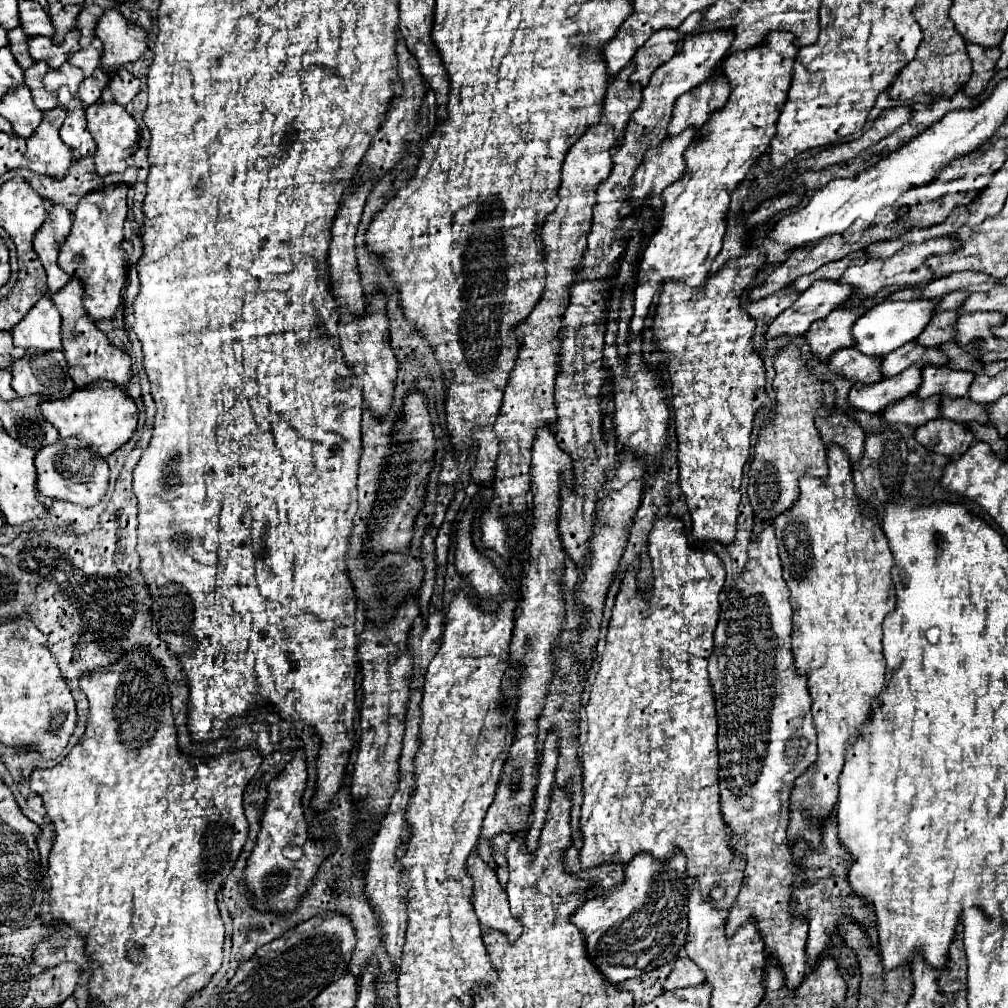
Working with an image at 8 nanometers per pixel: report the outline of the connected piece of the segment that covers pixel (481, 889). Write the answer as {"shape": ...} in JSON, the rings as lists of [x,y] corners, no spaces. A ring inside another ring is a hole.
{"shape":[[[472,852],[466,862],[466,874],[474,880],[470,902],[480,920],[480,926],[504,932],[506,938],[514,944],[522,934],[522,926],[510,914],[508,898],[496,878],[496,872],[484,866],[484,862],[476,858],[476,852]]]}

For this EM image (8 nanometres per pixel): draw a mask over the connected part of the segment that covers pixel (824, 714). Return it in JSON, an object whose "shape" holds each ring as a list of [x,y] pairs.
{"shape":[[[836,446],[828,448],[828,476],[824,480],[820,478],[812,478],[812,476],[804,476],[800,478],[800,492],[802,498],[792,506],[792,510],[788,510],[788,514],[780,516],[774,520],[776,526],[776,538],[778,538],[778,550],[780,550],[780,560],[782,560],[782,570],[784,570],[784,580],[788,584],[790,590],[790,604],[792,604],[792,654],[794,654],[794,664],[796,664],[796,674],[804,674],[808,680],[808,692],[812,698],[812,718],[814,718],[814,726],[816,726],[816,734],[818,734],[818,758],[816,762],[804,770],[800,774],[800,778],[796,778],[792,794],[790,794],[790,824],[788,824],[788,846],[794,846],[794,842],[798,838],[806,840],[806,844],[810,848],[818,848],[822,842],[822,826],[824,822],[834,814],[834,806],[836,806],[836,790],[838,790],[838,774],[842,772],[844,766],[844,758],[846,758],[846,750],[850,742],[856,742],[856,738],[860,738],[860,726],[870,722],[870,712],[872,712],[872,704],[878,698],[880,690],[884,690],[884,674],[886,674],[886,662],[882,656],[882,620],[884,616],[888,616],[890,612],[894,612],[894,604],[896,604],[896,592],[894,592],[894,584],[890,578],[890,568],[894,564],[890,548],[888,548],[888,538],[880,526],[880,520],[876,522],[868,522],[868,518],[864,518],[864,514],[860,514],[860,502],[856,502],[856,494],[854,494],[854,480],[852,480],[852,468],[848,466],[848,458],[844,458],[842,450],[836,450]]]}

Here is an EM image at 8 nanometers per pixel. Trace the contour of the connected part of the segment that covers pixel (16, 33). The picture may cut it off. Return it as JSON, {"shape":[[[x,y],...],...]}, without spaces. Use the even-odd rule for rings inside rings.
{"shape":[[[22,28],[10,30],[10,32],[8,32],[8,42],[10,42],[10,50],[12,50],[16,62],[18,62],[24,70],[28,70],[28,68],[34,64],[34,60],[32,60],[30,52],[28,52],[28,36],[24,34],[24,30],[22,30]]]}

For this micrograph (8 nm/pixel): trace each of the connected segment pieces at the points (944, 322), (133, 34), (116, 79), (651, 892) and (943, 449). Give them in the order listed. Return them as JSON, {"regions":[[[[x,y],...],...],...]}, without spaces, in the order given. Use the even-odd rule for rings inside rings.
{"regions":[[[[952,292],[946,294],[936,302],[936,308],[932,312],[932,318],[928,326],[922,330],[922,334],[916,338],[918,344],[924,346],[940,346],[952,338],[952,322],[956,322],[956,302],[962,302],[966,292]]],[[[106,10],[96,24],[96,38],[102,40],[104,52],[100,68],[116,72],[118,68],[136,62],[144,54],[146,30],[124,18],[118,10]]],[[[124,68],[124,70],[118,70],[116,74],[112,74],[110,84],[104,90],[100,100],[106,102],[106,104],[114,102],[114,104],[126,106],[126,104],[130,104],[134,100],[134,96],[138,92],[140,92],[140,80]]],[[[638,854],[624,874],[624,882],[618,890],[584,902],[572,916],[570,922],[584,934],[584,946],[590,962],[600,970],[600,974],[612,982],[620,984],[628,978],[636,978],[642,972],[654,970],[668,960],[680,956],[684,938],[686,938],[686,902],[688,902],[688,884],[684,874],[684,856],[676,854],[672,862],[656,862],[648,854]]],[[[942,418],[926,422],[926,426],[916,428],[914,438],[930,452],[942,456],[962,456],[974,442],[974,436],[966,426],[956,426],[956,422],[944,422]]]]}

